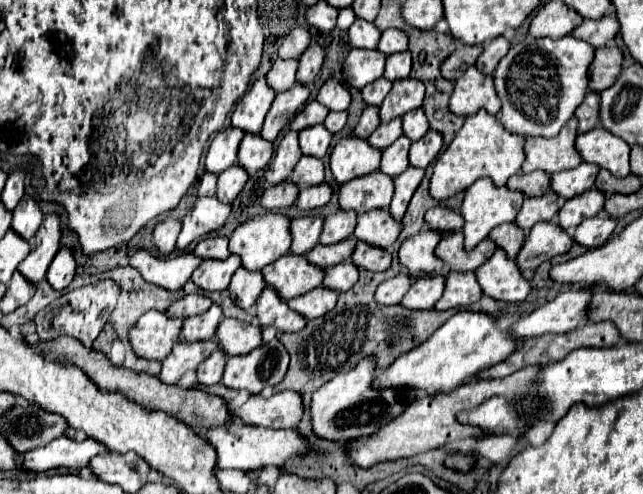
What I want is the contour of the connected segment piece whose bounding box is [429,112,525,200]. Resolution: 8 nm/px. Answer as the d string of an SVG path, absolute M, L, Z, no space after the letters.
M487 112L469 116L449 148L435 162L429 182L429 194L435 200L447 200L457 192L467 190L479 178L491 178L495 186L505 186L505 182L513 174L517 174L523 164L523 140L523 136L513 136L511 132L507 132L499 124L499 120Z

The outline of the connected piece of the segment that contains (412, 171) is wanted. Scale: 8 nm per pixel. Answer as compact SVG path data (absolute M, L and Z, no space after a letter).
M407 168L403 174L395 176L395 196L391 200L391 206L389 206L389 214L395 218L395 220L401 220L405 210L407 210L407 204L413 196L413 192L417 190L419 182L423 180L425 176L425 170L423 168Z

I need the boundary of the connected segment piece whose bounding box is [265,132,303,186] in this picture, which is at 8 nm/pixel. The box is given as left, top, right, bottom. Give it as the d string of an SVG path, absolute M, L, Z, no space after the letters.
M287 132L281 138L279 148L277 148L271 164L265 170L267 186L277 186L277 184L285 182L291 176L291 172L293 172L293 168L295 168L295 164L299 162L301 156L303 154L299 152L299 142L297 142L295 132Z

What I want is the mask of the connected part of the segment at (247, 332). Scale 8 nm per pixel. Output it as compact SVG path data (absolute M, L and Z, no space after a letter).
M223 318L217 326L215 340L225 356L243 356L261 346L261 328L235 318Z

